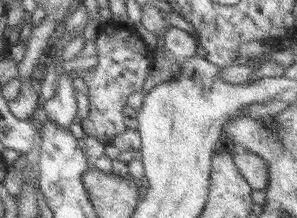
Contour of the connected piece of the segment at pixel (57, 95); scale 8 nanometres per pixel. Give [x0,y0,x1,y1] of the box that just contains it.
[39,74,77,128]

